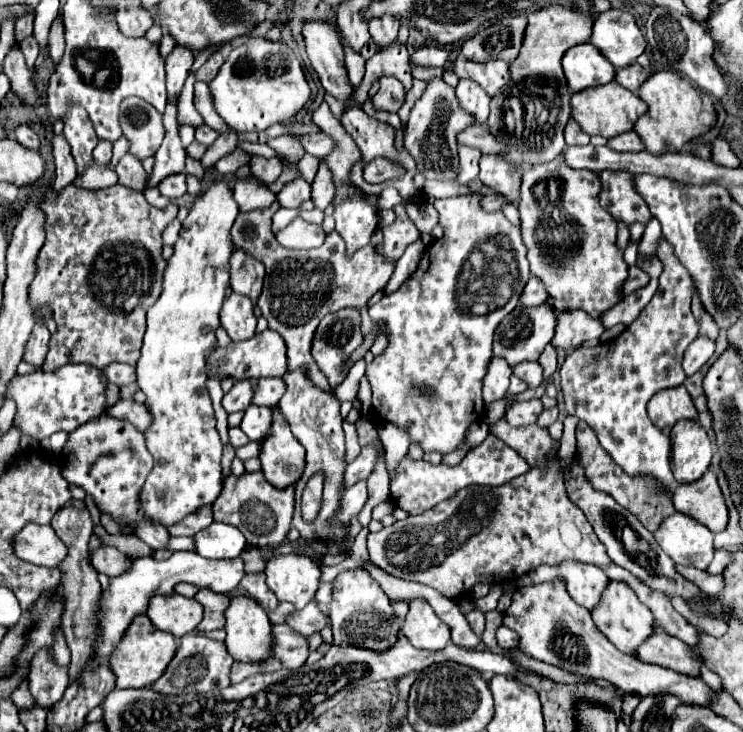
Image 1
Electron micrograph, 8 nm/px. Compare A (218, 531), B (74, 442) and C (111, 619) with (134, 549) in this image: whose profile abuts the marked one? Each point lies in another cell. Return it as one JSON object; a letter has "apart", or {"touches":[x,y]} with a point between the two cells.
{"A":"apart","B":{"touches":[144,542]},"C":{"touches":[144,556]}}

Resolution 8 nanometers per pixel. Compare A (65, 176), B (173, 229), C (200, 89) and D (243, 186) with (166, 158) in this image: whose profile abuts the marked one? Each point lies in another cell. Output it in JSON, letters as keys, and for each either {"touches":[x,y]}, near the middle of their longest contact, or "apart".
{"A":"apart","B":"apart","C":"apart","D":"apart"}

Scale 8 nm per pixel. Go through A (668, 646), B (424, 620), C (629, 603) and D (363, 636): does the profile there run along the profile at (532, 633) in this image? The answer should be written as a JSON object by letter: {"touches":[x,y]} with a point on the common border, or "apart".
{"A":{"touches":[666,667]},"B":"apart","C":{"touches":[607,637]},"D":"apart"}

